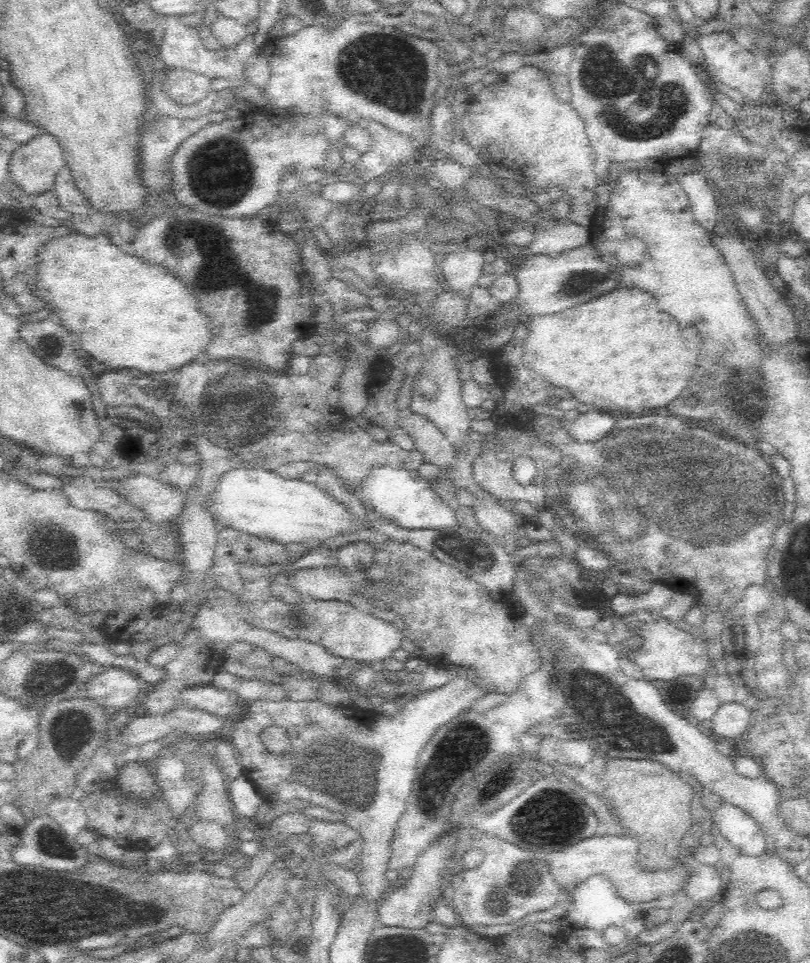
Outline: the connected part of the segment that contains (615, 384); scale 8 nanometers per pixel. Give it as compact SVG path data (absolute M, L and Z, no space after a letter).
M612 290L610 294L602 296L602 298L594 298L582 306L574 306L570 310L564 310L564 312L558 312L558 314L540 314L540 316L528 316L526 320L528 322L528 338L526 338L526 350L522 352L524 358L520 358L524 362L524 366L528 366L530 370L534 370L536 374L544 374L550 384L554 386L562 386L566 388L568 392L572 392L572 398L576 398L578 402L582 402L580 406L596 406L600 412L614 412L614 410L620 410L620 412L632 412L632 414L640 414L644 410L652 410L652 408L662 408L662 406L668 406L674 398L678 398L678 394L686 388L686 380L694 374L696 370L696 358L700 354L700 334L696 332L694 326L680 326L678 320L674 320L670 314L664 314L658 310L658 304L656 300L642 292L642 290Z

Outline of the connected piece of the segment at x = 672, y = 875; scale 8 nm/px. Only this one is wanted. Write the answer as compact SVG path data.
M592 836L586 838L574 846L566 846L560 850L546 850L548 856L544 860L548 862L552 878L562 886L564 898L572 898L572 892L586 882L592 876L606 876L612 880L612 886L620 898L626 902L650 902L658 896L672 896L676 894L682 884L686 882L690 868L672 864L668 870L644 870L638 864L638 840L632 836Z

